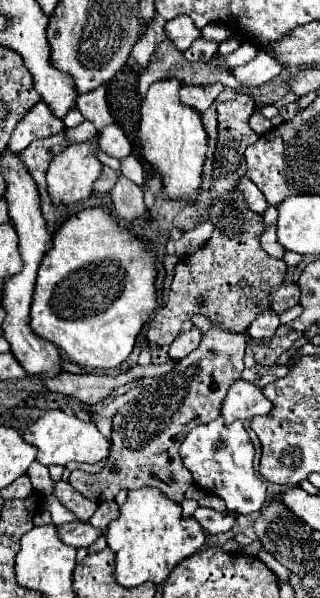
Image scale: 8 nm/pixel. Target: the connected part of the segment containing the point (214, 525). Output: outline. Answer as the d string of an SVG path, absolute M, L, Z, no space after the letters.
M197 508L195 512L195 520L201 524L201 528L209 534L221 534L233 528L237 516L235 514L225 514L225 512L217 512L213 508Z

